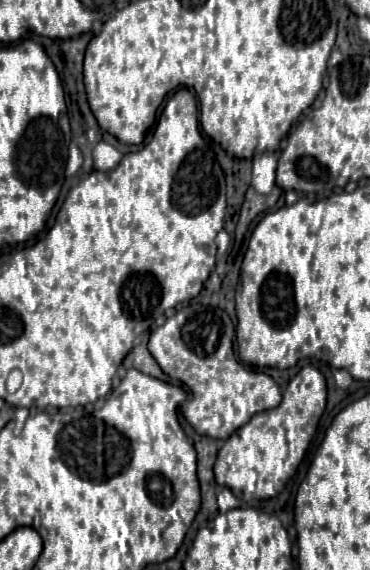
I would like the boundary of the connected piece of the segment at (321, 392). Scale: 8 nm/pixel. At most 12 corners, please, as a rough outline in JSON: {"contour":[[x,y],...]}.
{"contour":[[303,366],[275,410],[225,442],[215,482],[275,498],[316,433],[327,388]]}

